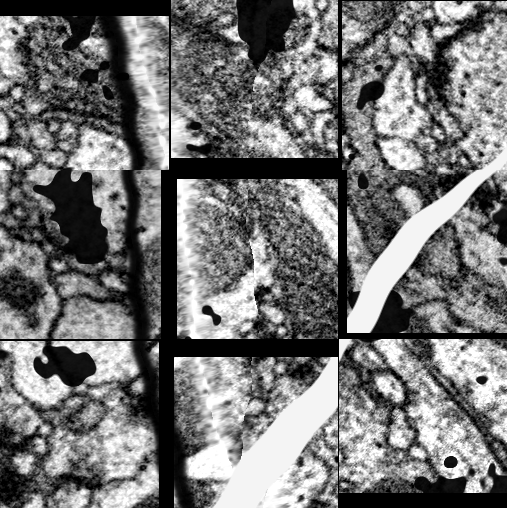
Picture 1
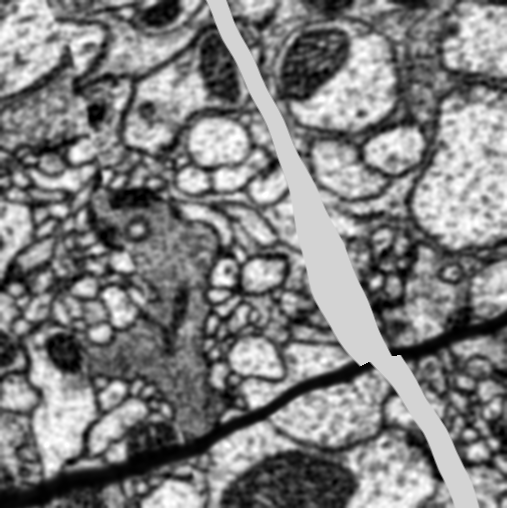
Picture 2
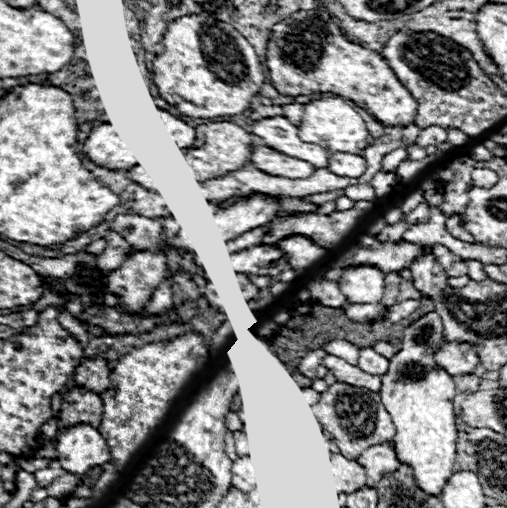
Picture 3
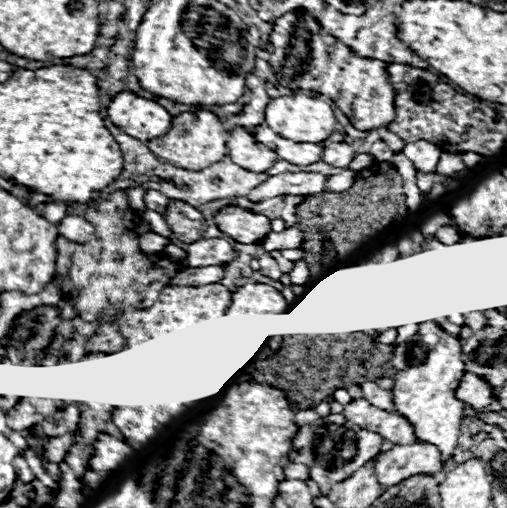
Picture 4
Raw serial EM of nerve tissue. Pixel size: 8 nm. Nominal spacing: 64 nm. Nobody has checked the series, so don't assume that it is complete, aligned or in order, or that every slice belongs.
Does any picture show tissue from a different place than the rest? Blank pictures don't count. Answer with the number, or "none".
1

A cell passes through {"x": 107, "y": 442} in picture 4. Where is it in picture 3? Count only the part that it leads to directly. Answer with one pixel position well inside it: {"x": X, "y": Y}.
{"x": 78, "y": 450}

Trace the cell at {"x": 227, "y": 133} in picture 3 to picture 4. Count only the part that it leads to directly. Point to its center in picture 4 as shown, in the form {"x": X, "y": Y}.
{"x": 196, "y": 141}

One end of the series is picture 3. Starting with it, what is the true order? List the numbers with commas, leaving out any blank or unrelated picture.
3, 2, 4

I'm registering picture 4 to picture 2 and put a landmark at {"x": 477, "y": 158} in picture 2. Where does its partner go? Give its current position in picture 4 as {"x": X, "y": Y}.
{"x": 60, "y": 121}

